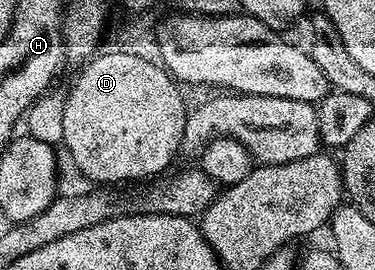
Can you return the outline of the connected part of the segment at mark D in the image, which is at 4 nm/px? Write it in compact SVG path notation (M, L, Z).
M119 50L103 52L93 56L77 71L81 72L77 74L72 89L64 96L63 147L70 158L74 158L78 170L82 170L87 180L100 186L113 186L123 180L147 181L159 177L156 175L175 158L176 151L179 153L184 143L190 108L184 105L181 85L159 63L148 62Z

